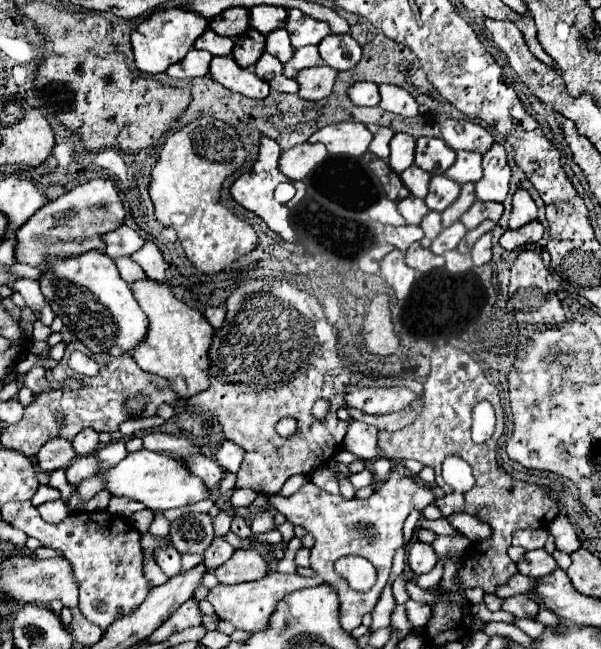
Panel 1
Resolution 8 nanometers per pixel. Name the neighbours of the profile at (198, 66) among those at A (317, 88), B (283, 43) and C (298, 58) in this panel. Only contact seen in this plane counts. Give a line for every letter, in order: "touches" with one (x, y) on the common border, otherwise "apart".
A: apart
B: apart
C: apart

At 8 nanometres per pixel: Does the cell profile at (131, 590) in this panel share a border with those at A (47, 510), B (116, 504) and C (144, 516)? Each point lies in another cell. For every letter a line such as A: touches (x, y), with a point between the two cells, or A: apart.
A: touches (49, 521)
B: touches (117, 515)
C: touches (134, 527)

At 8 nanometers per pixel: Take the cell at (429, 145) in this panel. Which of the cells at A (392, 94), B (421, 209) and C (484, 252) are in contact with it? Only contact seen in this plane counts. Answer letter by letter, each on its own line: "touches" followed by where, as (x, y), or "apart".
A: apart
B: apart
C: apart

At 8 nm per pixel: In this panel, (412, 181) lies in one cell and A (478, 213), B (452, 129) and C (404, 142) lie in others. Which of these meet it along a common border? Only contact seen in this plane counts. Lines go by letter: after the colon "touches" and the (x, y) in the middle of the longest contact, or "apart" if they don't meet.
A: apart
B: apart
C: touches (406, 168)

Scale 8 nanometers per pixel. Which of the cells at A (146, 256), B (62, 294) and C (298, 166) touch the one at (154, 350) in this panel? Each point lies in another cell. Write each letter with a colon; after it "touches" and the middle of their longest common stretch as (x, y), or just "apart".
A: touches (154, 280)
B: touches (144, 313)
C: apart

